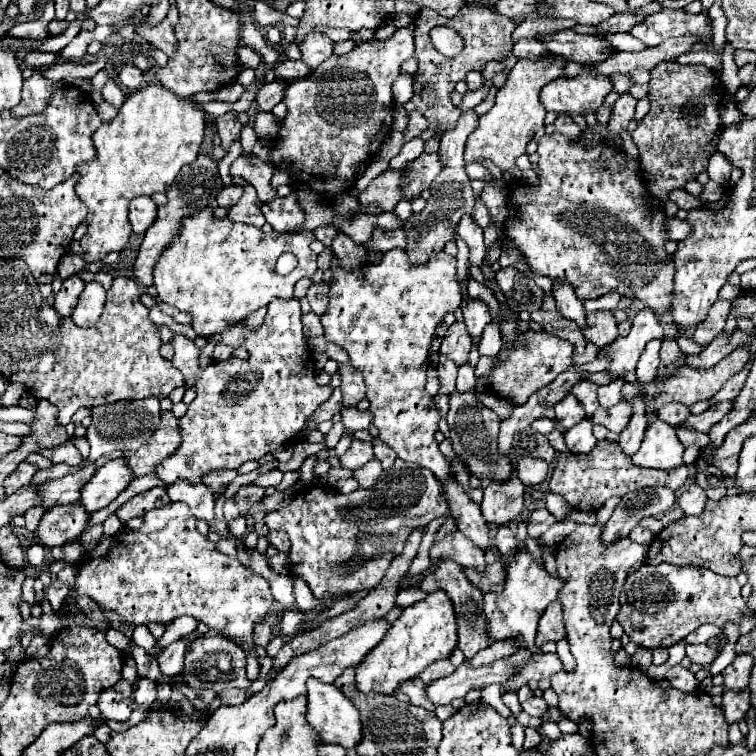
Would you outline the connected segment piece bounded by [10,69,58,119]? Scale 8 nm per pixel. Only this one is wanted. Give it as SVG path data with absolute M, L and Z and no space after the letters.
M36 69L34 75L28 81L24 81L22 101L14 109L10 109L10 115L14 115L16 119L20 119L20 117L42 113L48 107L50 95L54 93L56 85L58 85L58 81L46 79L44 73Z

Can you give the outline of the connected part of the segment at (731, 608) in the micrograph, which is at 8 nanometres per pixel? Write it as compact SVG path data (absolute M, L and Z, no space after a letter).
M644 563L626 577L620 593L618 621L630 641L646 649L658 649L682 641L704 623L712 623L720 629L724 629L728 623L740 625L744 613L752 611L740 595L736 577L722 577L694 565L674 567L670 563Z

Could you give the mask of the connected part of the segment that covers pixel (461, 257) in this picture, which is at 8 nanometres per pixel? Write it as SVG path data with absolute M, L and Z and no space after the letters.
M456 236L455 243L457 245L458 253L457 259L457 280L461 285L465 276L468 273L468 259L469 259L469 248L465 241L460 237Z

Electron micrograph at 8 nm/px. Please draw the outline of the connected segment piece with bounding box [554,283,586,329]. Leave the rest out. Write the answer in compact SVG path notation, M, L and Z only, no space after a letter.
M560 283L558 287L554 287L554 299L556 299L556 309L560 311L562 317L572 319L582 329L586 327L584 303L578 301L574 291L570 291L570 287L566 287L566 283Z

